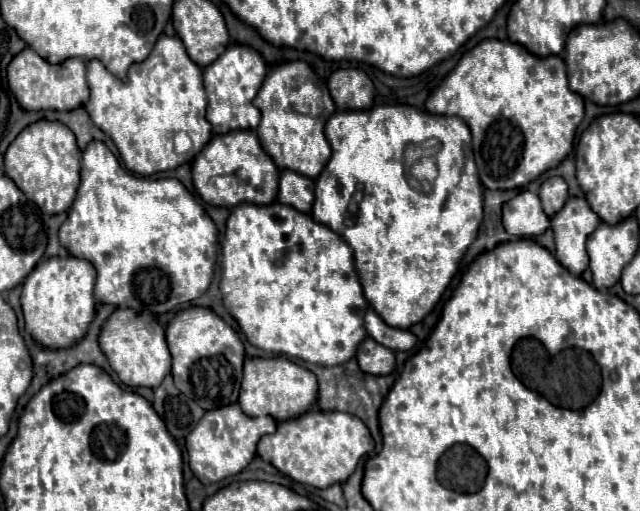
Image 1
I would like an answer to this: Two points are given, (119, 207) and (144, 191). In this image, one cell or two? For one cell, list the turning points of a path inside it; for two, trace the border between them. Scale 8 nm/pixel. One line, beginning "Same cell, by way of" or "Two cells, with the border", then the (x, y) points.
Same cell, by way of (133, 205)

